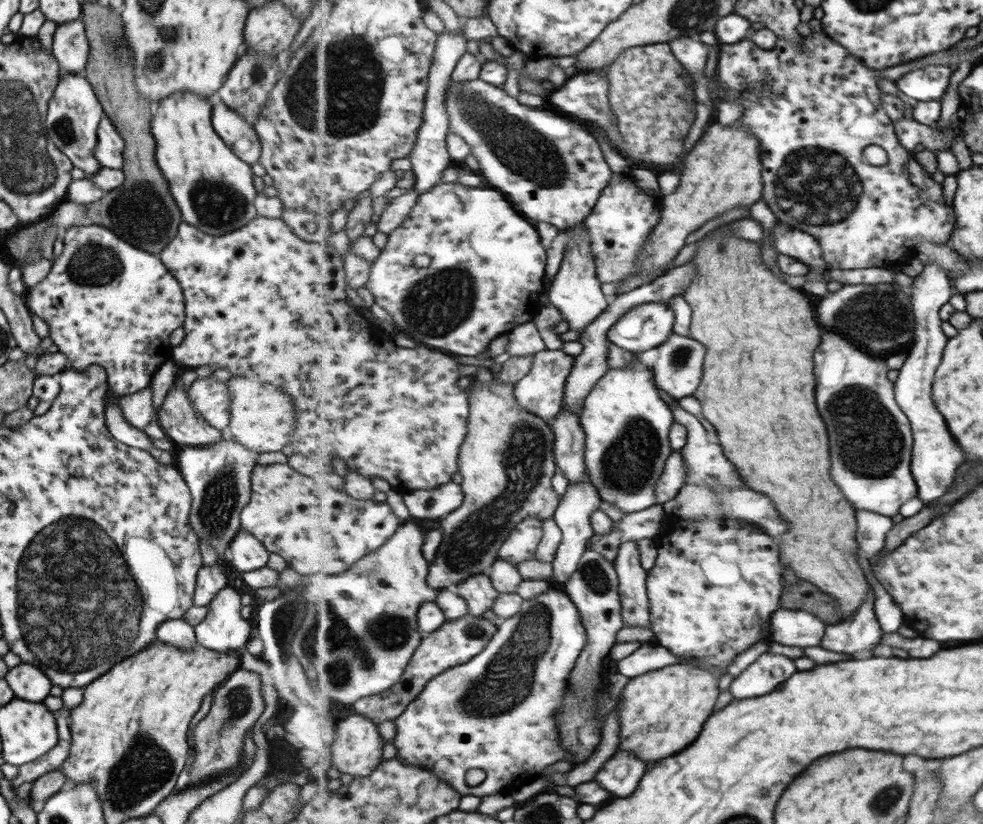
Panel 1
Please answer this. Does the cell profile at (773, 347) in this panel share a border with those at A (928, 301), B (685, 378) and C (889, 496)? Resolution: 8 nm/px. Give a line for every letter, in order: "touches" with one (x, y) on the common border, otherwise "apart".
A: apart
B: touches (703, 363)
C: touches (827, 426)

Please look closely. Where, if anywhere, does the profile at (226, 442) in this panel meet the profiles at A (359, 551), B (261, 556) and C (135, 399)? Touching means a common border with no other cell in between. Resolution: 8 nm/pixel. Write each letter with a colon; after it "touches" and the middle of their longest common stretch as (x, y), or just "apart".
A: touches (249, 496)
B: touches (228, 546)
C: apart

